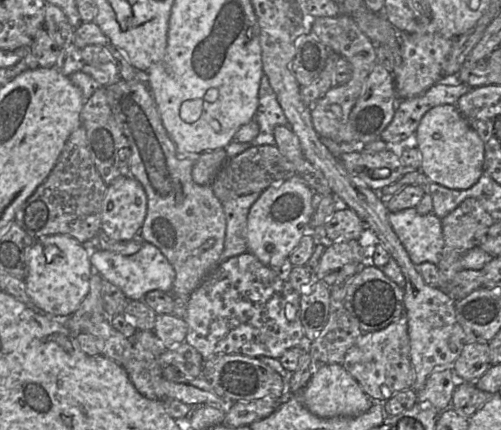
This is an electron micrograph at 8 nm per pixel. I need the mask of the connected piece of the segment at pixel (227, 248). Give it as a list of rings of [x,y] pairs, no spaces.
[[[259,192],[250,193],[222,202],[226,217],[226,233],[221,261],[226,261],[248,251],[247,218],[251,206],[260,194]]]

